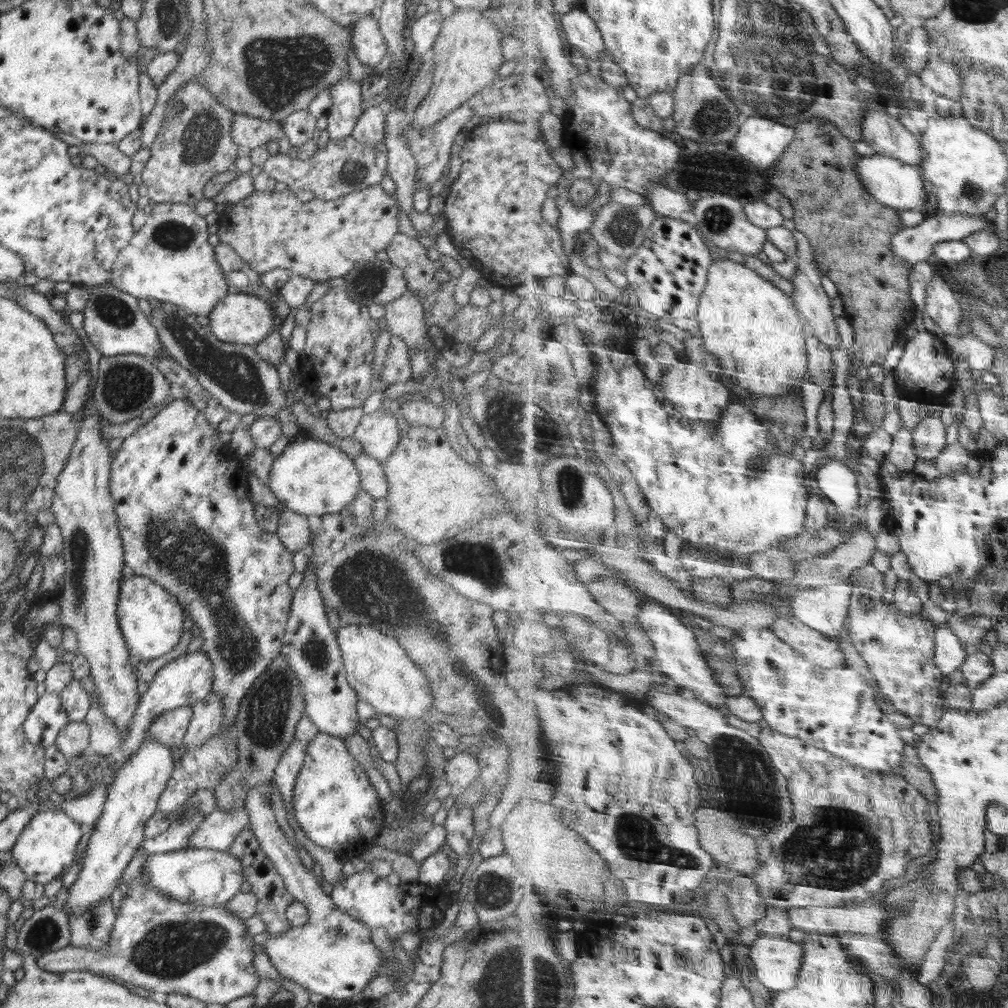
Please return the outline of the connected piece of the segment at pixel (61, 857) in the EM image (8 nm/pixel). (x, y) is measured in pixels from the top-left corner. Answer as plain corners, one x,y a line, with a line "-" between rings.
54,807
36,811
31,819
10,851
28,879
46,885
60,879
64,870
73,865
76,846
82,838
81,825

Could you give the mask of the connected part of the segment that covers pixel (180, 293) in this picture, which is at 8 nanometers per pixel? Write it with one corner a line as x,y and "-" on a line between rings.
158,203
145,224
134,233
129,245
118,253
109,282
134,298
154,298
175,304
190,314
207,316
212,307
231,291
216,260
214,247
207,241
208,236
206,220
195,212
194,207
181,203

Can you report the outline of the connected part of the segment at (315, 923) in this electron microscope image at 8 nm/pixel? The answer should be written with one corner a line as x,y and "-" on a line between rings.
259,787
247,790
243,806
247,808
250,831
255,834
260,848
273,862
287,891
307,908
309,916
308,922
302,926
292,927
280,935
270,933
259,950
269,956
280,976
300,984
311,993
322,994
328,1001
350,1000
376,976
381,962
386,958
385,953
372,943
371,930
357,918
338,910
328,890
318,883
313,869
306,869
302,865
296,848
286,840
267,796

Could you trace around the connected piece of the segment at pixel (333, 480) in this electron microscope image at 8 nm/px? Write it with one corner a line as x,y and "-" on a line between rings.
313,438
288,442
284,451
273,459
267,488
278,498
280,507
298,514
334,514
352,502
361,489
360,473
350,455
335,445

